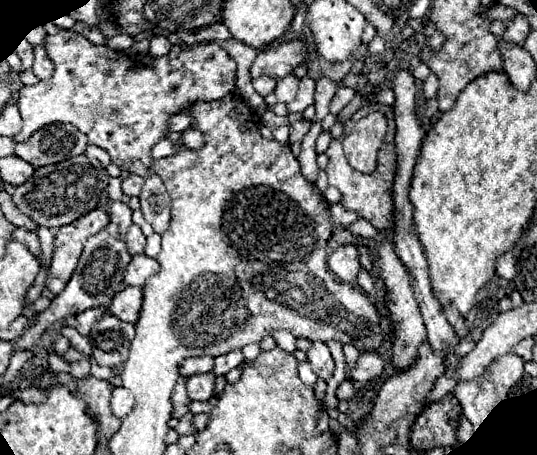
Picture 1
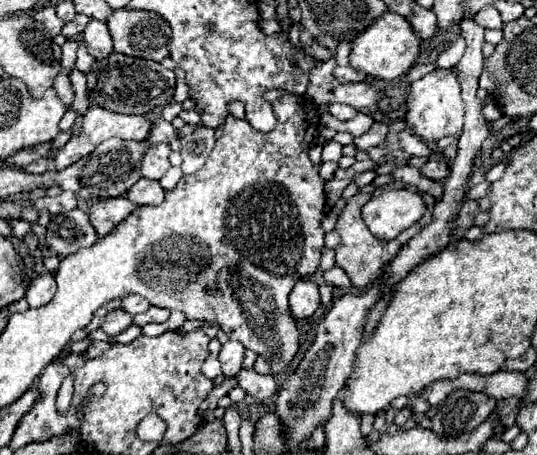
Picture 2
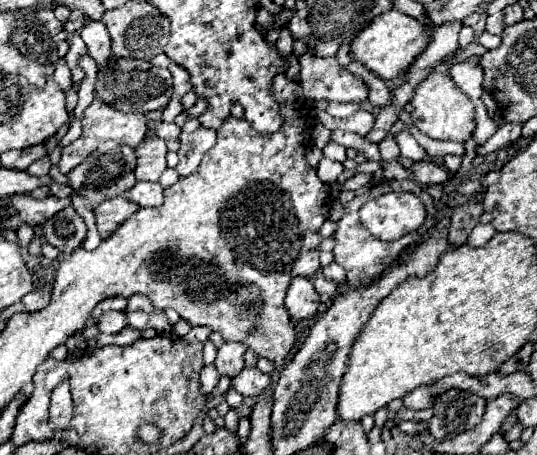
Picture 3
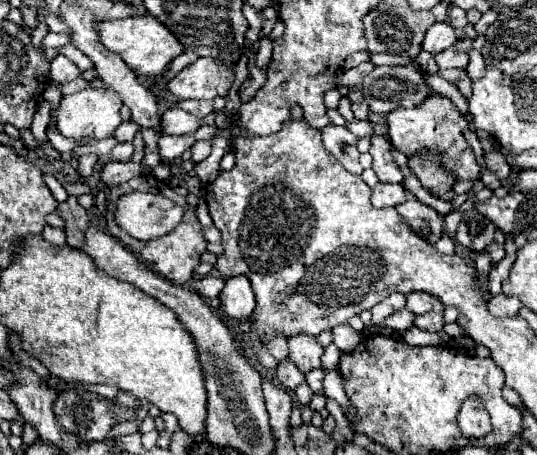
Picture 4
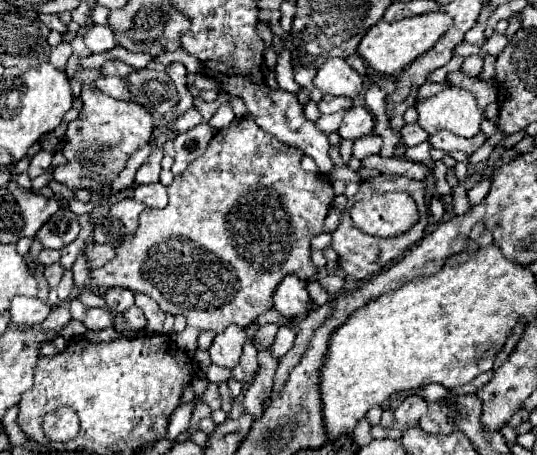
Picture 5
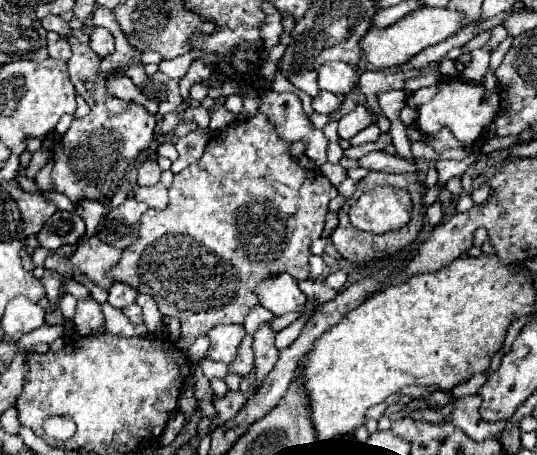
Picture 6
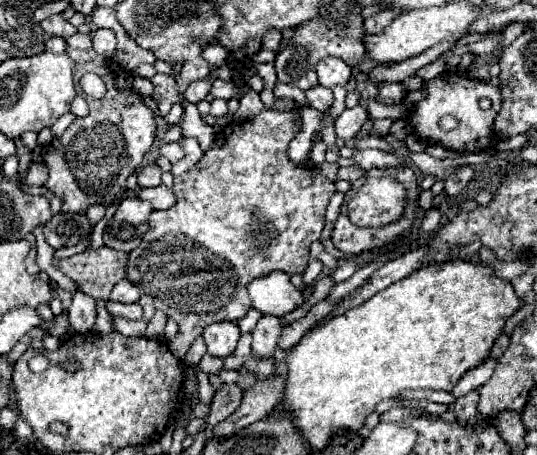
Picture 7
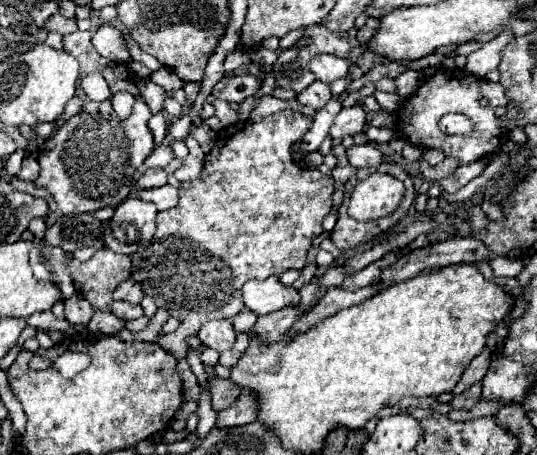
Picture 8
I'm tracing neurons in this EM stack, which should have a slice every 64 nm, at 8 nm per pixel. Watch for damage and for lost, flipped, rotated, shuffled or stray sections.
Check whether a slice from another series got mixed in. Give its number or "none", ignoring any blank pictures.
none

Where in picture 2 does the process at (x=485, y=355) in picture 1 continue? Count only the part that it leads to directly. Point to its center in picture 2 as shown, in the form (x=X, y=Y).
(x=419, y=442)

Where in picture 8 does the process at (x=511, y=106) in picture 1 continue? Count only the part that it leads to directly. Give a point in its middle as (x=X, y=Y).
(x=416, y=338)

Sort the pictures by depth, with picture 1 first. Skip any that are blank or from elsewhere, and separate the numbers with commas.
1, 2, 3, 4, 5, 6, 7, 8

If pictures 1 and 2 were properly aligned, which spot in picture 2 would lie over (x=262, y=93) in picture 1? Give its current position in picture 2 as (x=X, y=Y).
(x=338, y=116)

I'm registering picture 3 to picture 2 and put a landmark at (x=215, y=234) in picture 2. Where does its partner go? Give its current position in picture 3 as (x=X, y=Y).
(x=211, y=234)

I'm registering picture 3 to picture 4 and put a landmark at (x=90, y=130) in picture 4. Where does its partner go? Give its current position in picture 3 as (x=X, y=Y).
(x=446, y=130)

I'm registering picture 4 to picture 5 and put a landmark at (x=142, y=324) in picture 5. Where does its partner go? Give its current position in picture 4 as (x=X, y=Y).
(x=394, y=324)

